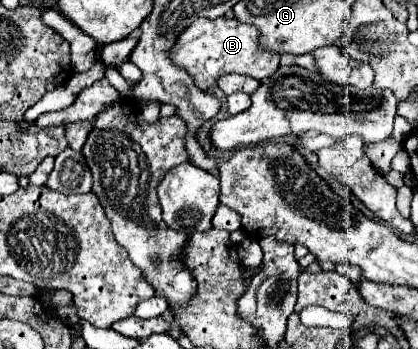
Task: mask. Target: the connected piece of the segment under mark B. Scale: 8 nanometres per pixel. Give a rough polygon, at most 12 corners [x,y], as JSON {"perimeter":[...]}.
{"perimeter":[[200,17],[170,61],[208,91],[228,73],[268,79],[280,55],[238,19]]}

